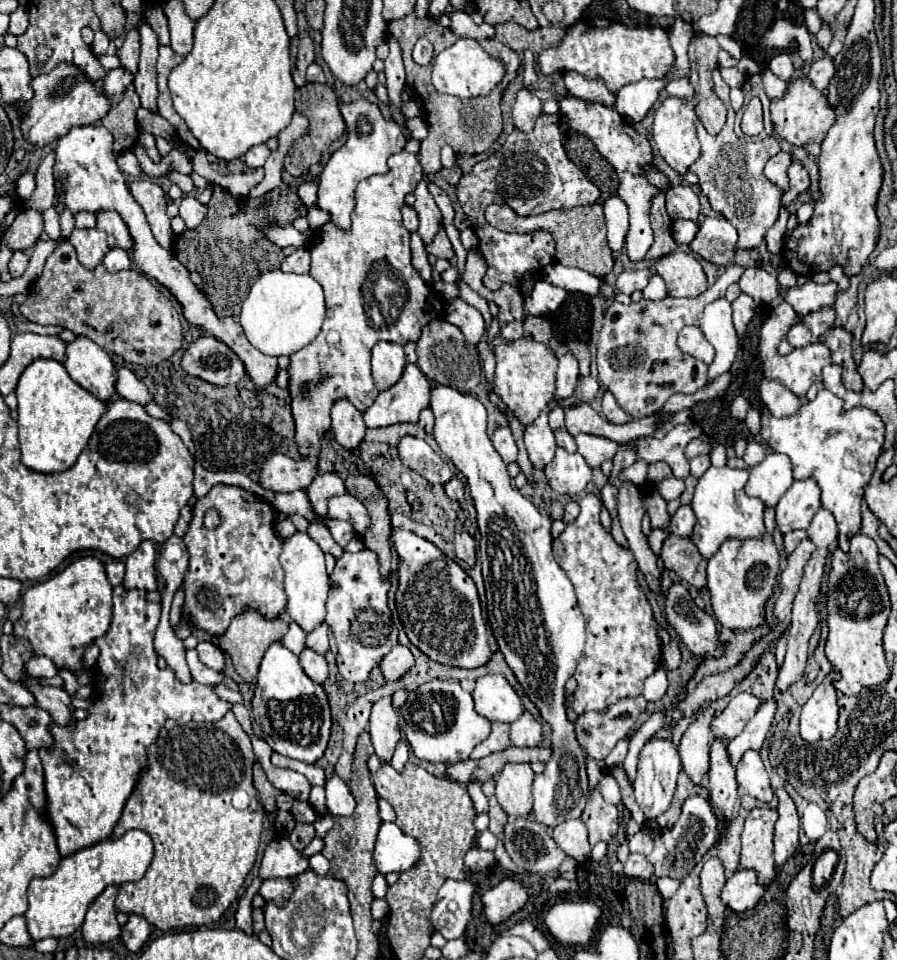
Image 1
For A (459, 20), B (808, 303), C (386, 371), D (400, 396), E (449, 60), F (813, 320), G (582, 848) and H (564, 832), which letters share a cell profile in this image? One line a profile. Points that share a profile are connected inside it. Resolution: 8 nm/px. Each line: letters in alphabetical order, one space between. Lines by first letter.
A
B
C
D
E
F
G H

